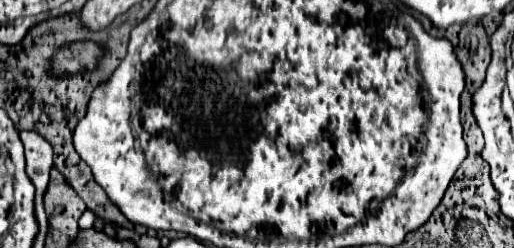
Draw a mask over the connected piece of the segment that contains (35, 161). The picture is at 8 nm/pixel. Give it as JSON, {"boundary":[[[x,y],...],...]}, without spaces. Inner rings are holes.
{"boundary":[[[20,131],[20,139],[26,149],[26,173],[34,183],[36,193],[44,193],[52,167],[52,147],[34,131]]]}

